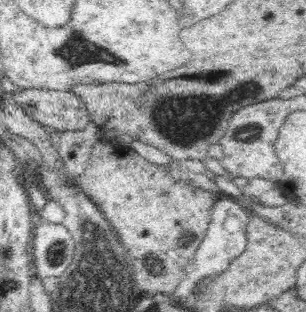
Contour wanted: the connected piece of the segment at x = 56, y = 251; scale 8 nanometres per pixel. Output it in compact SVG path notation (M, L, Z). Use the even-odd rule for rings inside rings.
M46 220L34 226L31 247L34 274L40 279L60 277L70 266L76 250L67 227Z

